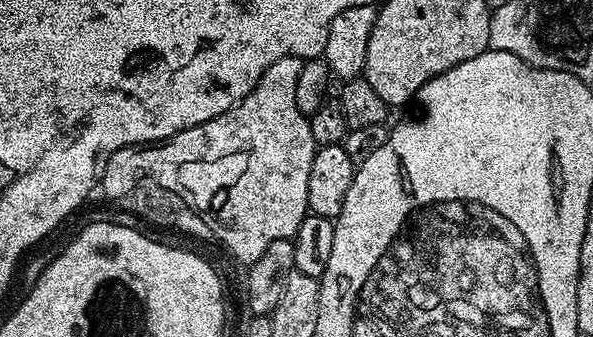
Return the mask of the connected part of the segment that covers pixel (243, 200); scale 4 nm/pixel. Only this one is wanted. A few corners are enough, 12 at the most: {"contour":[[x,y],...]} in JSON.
{"contour":[[304,60],[101,167],[111,199],[183,190],[249,265],[309,213]]}

